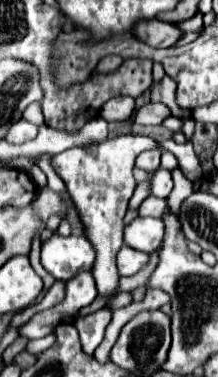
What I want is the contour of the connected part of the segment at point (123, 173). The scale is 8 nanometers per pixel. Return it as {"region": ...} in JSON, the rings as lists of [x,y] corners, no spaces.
{"region":[[[120,135],[114,139],[106,139],[90,149],[72,147],[52,157],[52,167],[66,183],[68,193],[80,211],[82,223],[86,227],[84,235],[96,247],[96,261],[94,261],[92,273],[96,279],[98,293],[106,295],[108,299],[118,293],[116,287],[118,287],[120,275],[116,269],[116,253],[124,245],[122,241],[124,221],[116,221],[116,219],[122,219],[128,211],[128,201],[136,187],[132,169],[138,153],[154,148],[162,151],[160,161],[162,167],[171,171],[178,167],[178,161],[172,153],[160,148],[154,139],[142,137],[142,135]]]}

